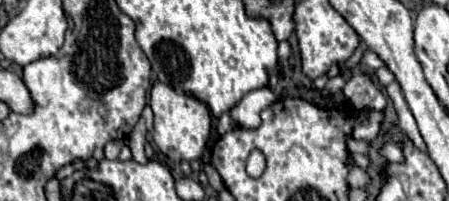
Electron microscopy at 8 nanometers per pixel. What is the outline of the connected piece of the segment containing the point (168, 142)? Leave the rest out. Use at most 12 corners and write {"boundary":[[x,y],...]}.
{"boundary":[[154,83],[152,139],[174,163],[206,149],[208,107]]}

